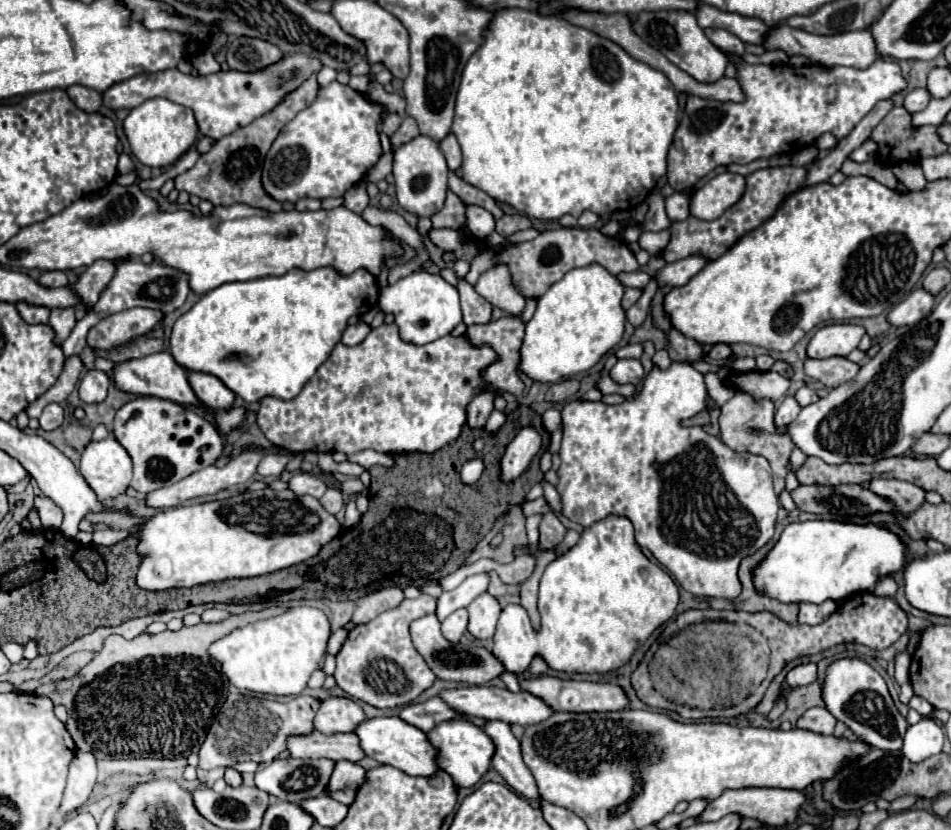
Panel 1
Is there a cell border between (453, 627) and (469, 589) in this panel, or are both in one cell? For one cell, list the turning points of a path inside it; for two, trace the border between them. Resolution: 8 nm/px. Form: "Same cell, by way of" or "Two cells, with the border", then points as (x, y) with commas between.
Two cells, with the border (440, 621), (446, 619), (449, 615), (451, 615), (451, 613), (453, 613), (453, 611), (456, 611), (457, 609), (467, 608)

